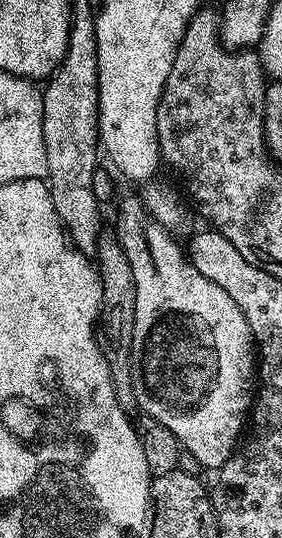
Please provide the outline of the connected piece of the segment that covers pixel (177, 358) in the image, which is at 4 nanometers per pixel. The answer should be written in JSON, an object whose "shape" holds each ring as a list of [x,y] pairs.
{"shape":[[[140,195],[125,196],[121,200],[121,209],[117,212],[117,231],[115,237],[123,248],[123,253],[127,256],[131,266],[131,274],[135,276],[135,322],[133,323],[133,393],[137,396],[138,409],[144,415],[155,418],[155,422],[163,422],[171,434],[182,446],[184,451],[190,452],[195,458],[199,458],[202,469],[220,470],[231,458],[239,441],[243,436],[243,429],[247,424],[247,417],[251,412],[251,393],[255,388],[255,345],[253,335],[247,326],[247,318],[239,306],[235,306],[235,301],[227,294],[227,290],[215,286],[211,278],[203,278],[199,270],[183,255],[183,248],[172,240],[174,238],[168,228],[165,228],[157,220],[150,216],[150,212],[145,208],[145,203]]]}

